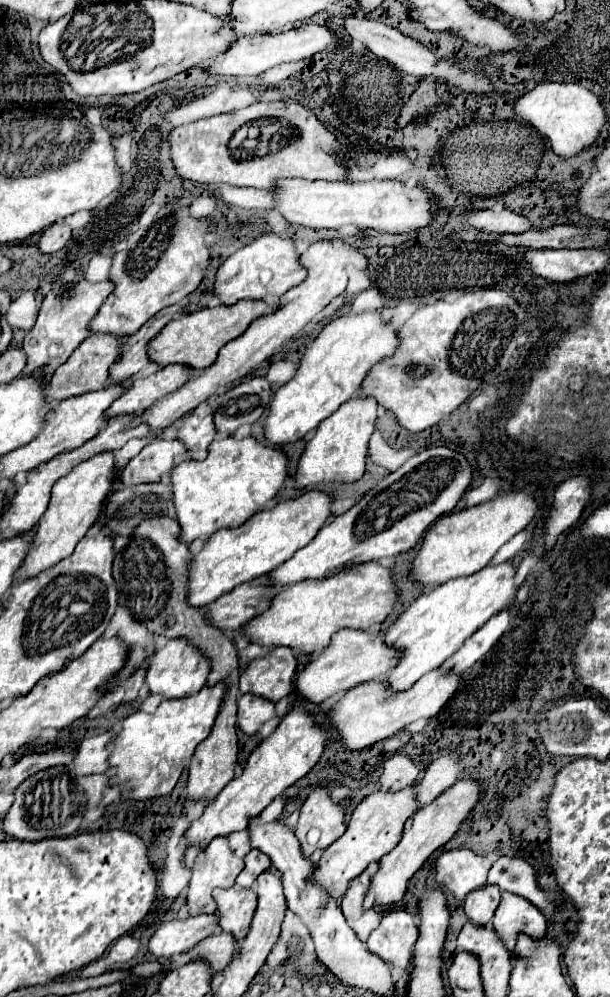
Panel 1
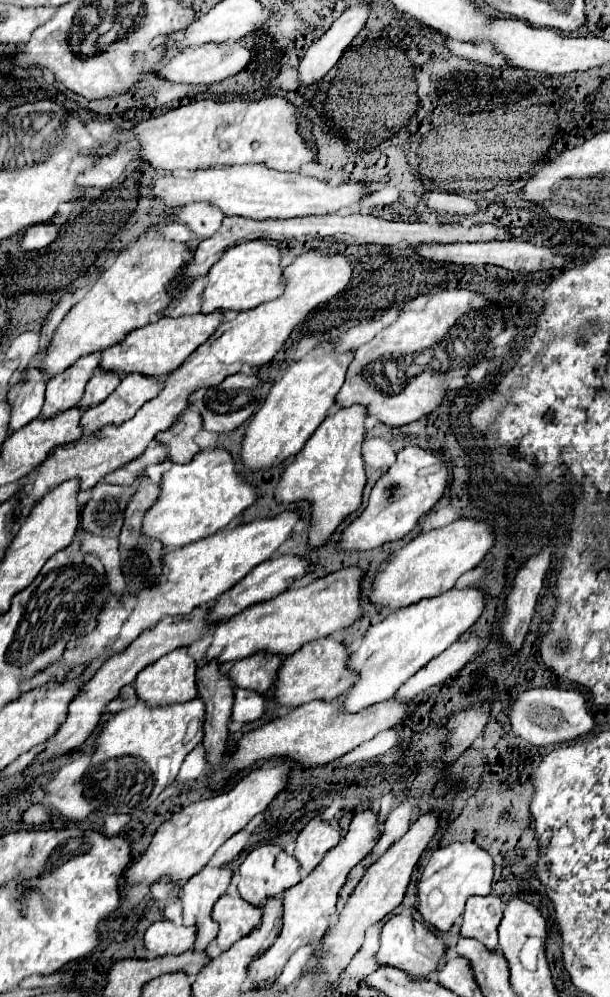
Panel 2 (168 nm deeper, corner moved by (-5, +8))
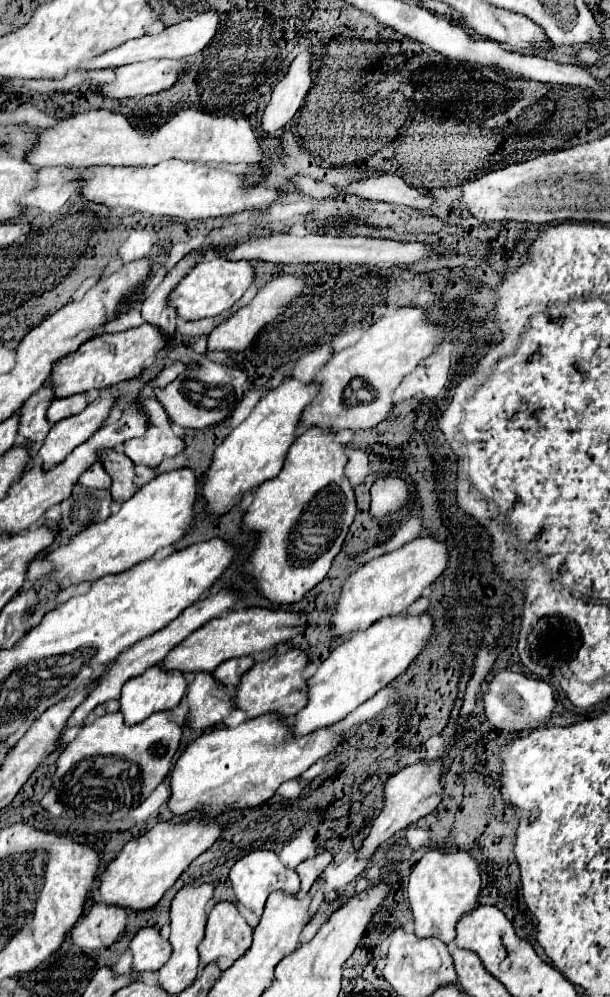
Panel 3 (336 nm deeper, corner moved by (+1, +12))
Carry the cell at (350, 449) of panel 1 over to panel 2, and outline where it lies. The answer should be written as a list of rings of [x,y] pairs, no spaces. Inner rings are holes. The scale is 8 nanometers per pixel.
[[[363,405],[339,407],[335,413],[331,413],[309,437],[305,447],[297,453],[295,461],[287,465],[275,489],[277,501],[311,501],[315,519],[309,529],[311,547],[323,545],[337,529],[337,525],[361,505],[361,495],[365,487],[365,463],[361,455],[361,445],[365,441],[365,419],[367,409]]]

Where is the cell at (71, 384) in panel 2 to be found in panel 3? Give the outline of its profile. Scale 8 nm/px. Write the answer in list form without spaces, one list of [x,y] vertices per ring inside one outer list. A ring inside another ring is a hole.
[[[43,385],[35,395],[31,395],[25,405],[17,411],[19,415],[19,435],[31,445],[43,443],[51,425],[45,419],[45,411],[51,405],[53,391],[49,385]]]

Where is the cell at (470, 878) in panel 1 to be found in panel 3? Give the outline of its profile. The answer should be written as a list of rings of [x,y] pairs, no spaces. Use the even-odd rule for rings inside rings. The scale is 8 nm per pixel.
[[[427,851],[423,859],[415,865],[409,879],[409,903],[415,921],[417,937],[437,937],[445,941],[445,945],[453,945],[455,941],[455,925],[457,921],[471,913],[477,907],[477,895],[481,889],[481,875],[477,861],[465,853],[441,853]]]

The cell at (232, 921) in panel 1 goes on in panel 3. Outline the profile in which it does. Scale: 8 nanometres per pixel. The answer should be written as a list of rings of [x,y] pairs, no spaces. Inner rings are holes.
[[[217,903],[205,927],[205,937],[199,943],[201,969],[215,963],[219,969],[231,967],[251,947],[253,929],[245,923],[233,903]]]

